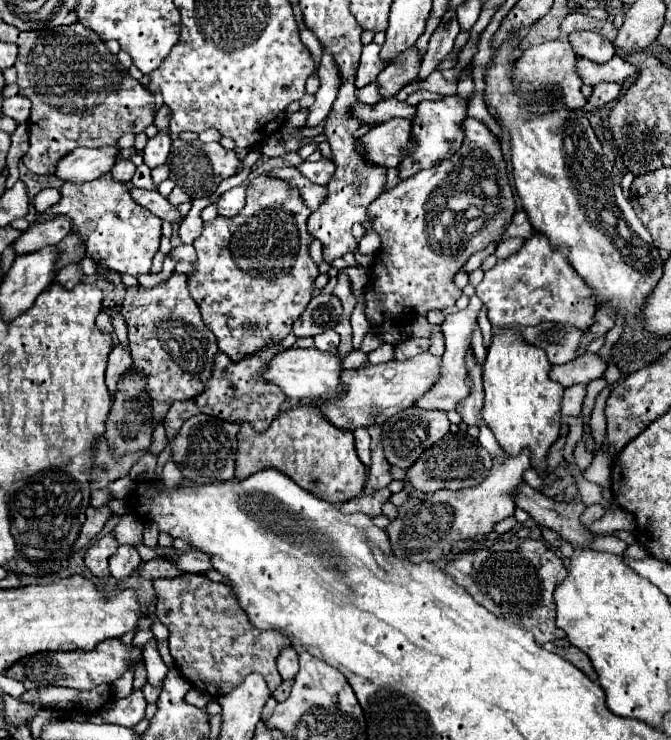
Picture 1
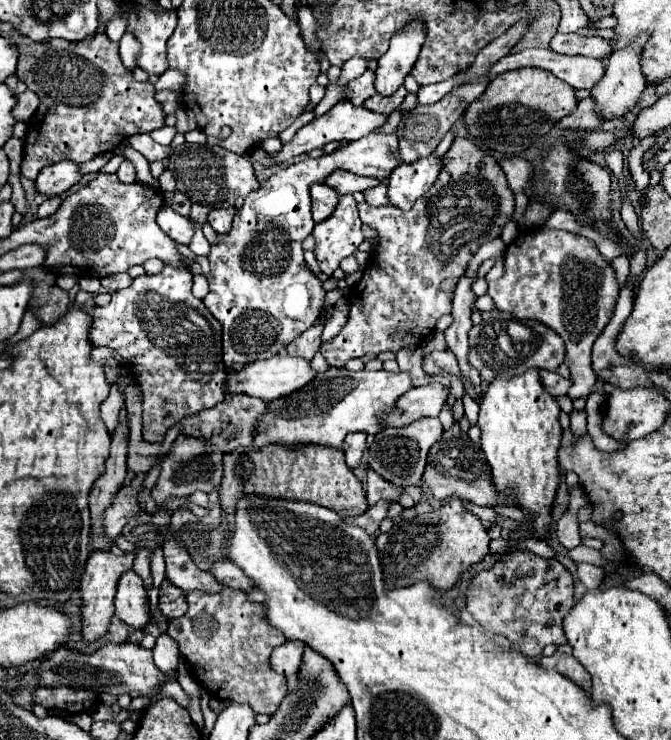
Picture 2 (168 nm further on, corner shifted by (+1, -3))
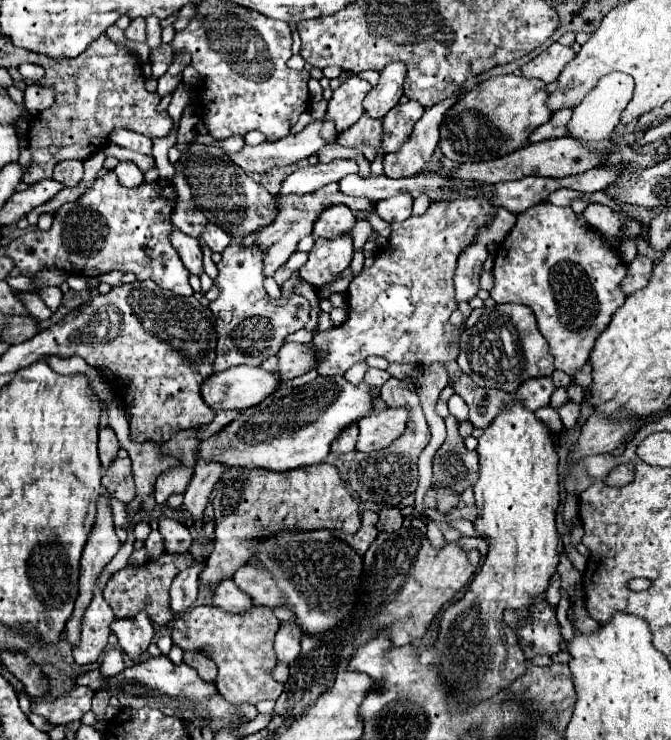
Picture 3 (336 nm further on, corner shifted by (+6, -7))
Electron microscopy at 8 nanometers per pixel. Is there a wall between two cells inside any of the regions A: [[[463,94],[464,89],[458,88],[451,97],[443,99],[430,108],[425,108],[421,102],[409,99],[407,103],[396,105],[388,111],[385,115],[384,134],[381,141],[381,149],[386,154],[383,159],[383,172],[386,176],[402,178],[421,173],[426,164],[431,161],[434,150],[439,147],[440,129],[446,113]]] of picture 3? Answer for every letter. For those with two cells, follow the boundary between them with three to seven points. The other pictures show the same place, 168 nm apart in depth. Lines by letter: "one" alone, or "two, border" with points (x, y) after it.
A: two, border (425, 108), (422, 115), (411, 128), (408, 136), (398, 148), (386, 154)

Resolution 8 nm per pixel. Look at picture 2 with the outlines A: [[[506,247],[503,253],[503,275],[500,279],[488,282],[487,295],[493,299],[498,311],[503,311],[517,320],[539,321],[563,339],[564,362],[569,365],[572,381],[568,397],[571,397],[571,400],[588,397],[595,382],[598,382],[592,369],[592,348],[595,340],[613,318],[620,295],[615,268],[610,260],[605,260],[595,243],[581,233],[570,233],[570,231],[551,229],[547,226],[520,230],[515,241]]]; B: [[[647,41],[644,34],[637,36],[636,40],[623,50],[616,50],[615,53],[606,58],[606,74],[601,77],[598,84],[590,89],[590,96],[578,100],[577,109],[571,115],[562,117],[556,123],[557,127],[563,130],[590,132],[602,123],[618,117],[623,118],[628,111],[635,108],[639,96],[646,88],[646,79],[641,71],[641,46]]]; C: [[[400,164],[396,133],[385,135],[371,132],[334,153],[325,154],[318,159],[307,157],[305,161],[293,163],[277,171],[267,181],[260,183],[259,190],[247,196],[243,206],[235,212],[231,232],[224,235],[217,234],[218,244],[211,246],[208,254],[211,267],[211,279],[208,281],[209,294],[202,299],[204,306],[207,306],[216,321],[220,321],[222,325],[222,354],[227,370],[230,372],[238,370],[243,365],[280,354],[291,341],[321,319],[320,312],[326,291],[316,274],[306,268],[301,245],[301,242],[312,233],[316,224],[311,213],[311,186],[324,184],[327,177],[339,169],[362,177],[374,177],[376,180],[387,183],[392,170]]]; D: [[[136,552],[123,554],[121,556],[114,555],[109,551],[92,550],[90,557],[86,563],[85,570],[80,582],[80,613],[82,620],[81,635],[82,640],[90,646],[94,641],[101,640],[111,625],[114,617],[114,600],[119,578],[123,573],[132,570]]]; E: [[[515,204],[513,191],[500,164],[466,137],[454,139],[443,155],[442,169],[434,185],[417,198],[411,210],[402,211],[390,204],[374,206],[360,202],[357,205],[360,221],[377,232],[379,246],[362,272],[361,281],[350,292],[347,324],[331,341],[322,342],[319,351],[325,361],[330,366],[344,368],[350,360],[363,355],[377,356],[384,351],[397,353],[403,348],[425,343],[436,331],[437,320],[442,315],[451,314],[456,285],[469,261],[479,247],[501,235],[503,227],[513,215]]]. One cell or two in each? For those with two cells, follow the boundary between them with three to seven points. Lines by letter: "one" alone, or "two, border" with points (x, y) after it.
A: one
B: two, border (590, 95), (594, 103), (593, 109), (602, 120)
C: one
D: one
E: one

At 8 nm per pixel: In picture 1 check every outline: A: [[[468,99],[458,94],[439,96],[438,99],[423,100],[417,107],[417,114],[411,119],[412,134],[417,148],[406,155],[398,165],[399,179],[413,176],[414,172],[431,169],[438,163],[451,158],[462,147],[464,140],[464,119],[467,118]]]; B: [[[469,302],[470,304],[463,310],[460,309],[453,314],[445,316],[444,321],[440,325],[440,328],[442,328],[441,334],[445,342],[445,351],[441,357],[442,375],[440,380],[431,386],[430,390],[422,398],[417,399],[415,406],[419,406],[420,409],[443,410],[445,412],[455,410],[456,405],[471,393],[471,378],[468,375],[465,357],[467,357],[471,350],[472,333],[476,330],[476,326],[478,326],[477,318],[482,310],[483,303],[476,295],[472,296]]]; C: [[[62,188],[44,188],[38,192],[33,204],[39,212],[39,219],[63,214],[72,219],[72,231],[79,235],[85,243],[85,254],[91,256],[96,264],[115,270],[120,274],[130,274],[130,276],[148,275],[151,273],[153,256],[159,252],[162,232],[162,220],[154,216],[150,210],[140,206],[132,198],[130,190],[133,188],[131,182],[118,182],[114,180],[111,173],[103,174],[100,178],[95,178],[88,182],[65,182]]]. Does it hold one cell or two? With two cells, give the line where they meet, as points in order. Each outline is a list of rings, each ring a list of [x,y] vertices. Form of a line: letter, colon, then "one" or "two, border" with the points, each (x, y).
A: one
B: one
C: two, border (60, 190), (59, 199), (44, 213), (39, 215)

